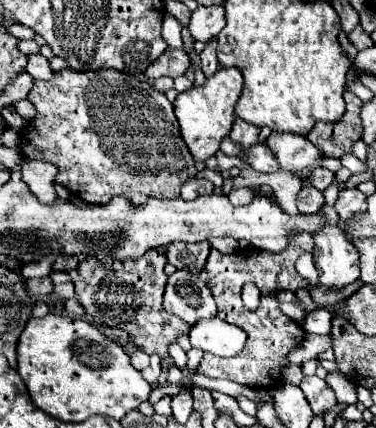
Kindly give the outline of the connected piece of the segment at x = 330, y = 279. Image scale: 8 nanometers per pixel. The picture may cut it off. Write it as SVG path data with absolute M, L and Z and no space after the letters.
M327 222L327 230L313 238L313 260L319 282L333 290L353 284L359 278L359 250L343 236L335 222Z

